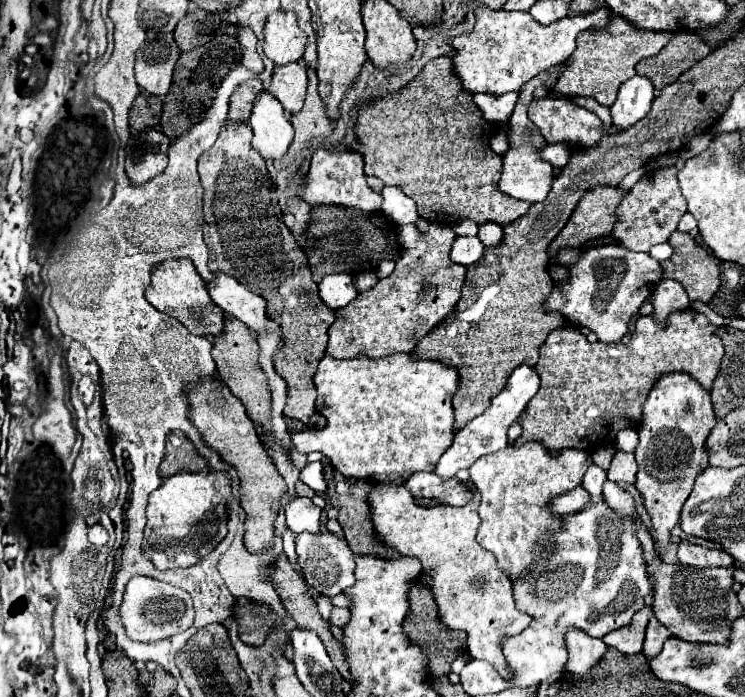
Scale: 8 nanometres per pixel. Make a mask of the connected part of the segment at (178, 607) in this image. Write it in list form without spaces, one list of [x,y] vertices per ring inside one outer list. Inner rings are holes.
[[[132,577],[124,589],[118,617],[120,617],[120,623],[122,623],[128,639],[150,643],[150,641],[168,639],[172,635],[192,627],[194,607],[192,607],[190,595],[170,583],[156,581],[150,577]]]

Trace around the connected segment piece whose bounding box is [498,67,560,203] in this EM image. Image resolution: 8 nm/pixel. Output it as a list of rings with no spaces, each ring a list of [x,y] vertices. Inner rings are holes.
[[[550,67],[548,71],[542,71],[540,75],[536,75],[536,79],[530,79],[518,95],[518,101],[516,101],[516,107],[514,107],[514,113],[512,113],[510,125],[508,125],[508,145],[510,147],[502,155],[502,177],[498,181],[498,189],[512,199],[538,203],[538,201],[544,201],[550,193],[550,187],[552,187],[552,181],[554,181],[554,167],[548,161],[544,161],[542,155],[540,155],[546,141],[540,135],[540,131],[536,131],[536,127],[532,127],[532,121],[526,119],[526,109],[532,101],[534,89],[540,87],[540,85],[552,87],[558,79],[558,73],[560,73],[560,67]]]

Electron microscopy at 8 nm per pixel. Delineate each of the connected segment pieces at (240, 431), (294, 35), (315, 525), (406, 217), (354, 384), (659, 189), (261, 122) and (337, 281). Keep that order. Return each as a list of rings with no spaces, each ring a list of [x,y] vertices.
[[[218,375],[200,377],[200,383],[190,385],[184,391],[188,395],[188,405],[190,405],[188,419],[192,421],[194,427],[198,427],[202,441],[210,449],[214,449],[220,455],[222,461],[230,463],[238,471],[238,477],[240,477],[240,505],[246,511],[246,521],[244,521],[244,529],[246,529],[246,533],[244,533],[244,545],[246,545],[246,549],[250,553],[260,553],[262,549],[270,549],[270,543],[272,543],[272,537],[274,537],[274,519],[278,515],[280,497],[286,491],[286,483],[280,477],[280,473],[276,471],[272,459],[268,457],[268,453],[266,453],[266,449],[264,449],[258,433],[256,433],[256,427],[254,427],[252,419],[246,415],[246,409],[242,405],[242,401],[236,399],[230,393],[230,389],[224,385],[224,381]]]
[[[274,11],[264,25],[264,55],[276,65],[300,61],[304,55],[306,35],[296,23],[296,13]]]
[[[296,497],[286,503],[286,525],[294,533],[310,531],[318,533],[320,531],[320,513],[322,509],[312,503],[312,499],[306,497]]]
[[[384,187],[382,197],[384,197],[382,213],[386,215],[388,221],[392,221],[396,225],[406,225],[406,223],[414,223],[418,219],[416,203],[410,197],[406,197],[404,193],[400,193],[400,189]]]
[[[394,353],[382,359],[368,359],[368,357],[356,357],[356,359],[332,359],[330,355],[324,355],[318,371],[314,375],[314,385],[318,389],[318,399],[316,399],[316,411],[322,413],[326,417],[326,427],[322,431],[302,431],[302,433],[292,433],[292,443],[300,453],[312,453],[312,451],[320,451],[322,455],[326,455],[334,469],[340,471],[344,477],[348,479],[372,479],[376,483],[384,483],[384,485],[402,485],[408,481],[408,475],[416,473],[416,471],[434,471],[440,455],[452,445],[454,433],[452,433],[452,425],[454,425],[454,409],[452,409],[452,395],[456,391],[458,385],[458,371],[456,367],[446,367],[438,361],[414,361],[410,357],[410,353]]]
[[[676,167],[646,171],[644,177],[620,201],[620,207],[616,209],[616,223],[612,235],[618,239],[622,247],[648,253],[652,245],[666,243],[672,231],[676,231],[680,217],[686,213],[686,199],[680,193],[676,171]]]
[[[262,89],[254,99],[250,127],[254,133],[252,147],[262,157],[282,157],[294,139],[294,129],[288,115],[284,113],[284,107],[266,89]]]
[[[346,273],[328,275],[320,283],[320,299],[330,309],[346,307],[354,297],[358,297],[358,291],[352,285],[352,277]]]

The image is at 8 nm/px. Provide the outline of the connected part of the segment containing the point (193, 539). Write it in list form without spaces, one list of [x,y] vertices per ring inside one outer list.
[[[200,471],[200,473],[180,473],[180,475],[174,475],[174,477],[168,477],[162,481],[162,485],[150,495],[150,501],[148,501],[148,507],[146,507],[146,517],[148,517],[148,523],[144,527],[144,555],[154,563],[156,569],[174,569],[174,567],[192,567],[194,563],[198,563],[202,557],[206,557],[228,533],[228,513],[226,513],[226,501],[230,499],[230,479],[224,475],[224,473],[210,473],[210,471]]]

